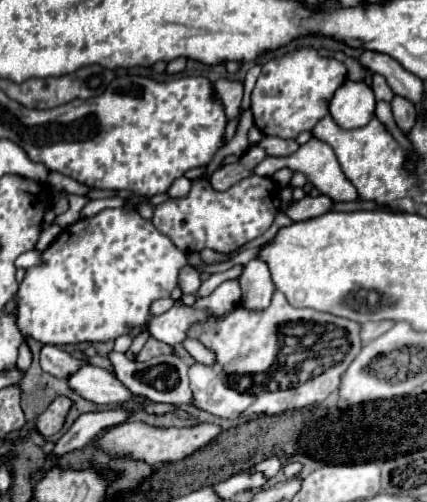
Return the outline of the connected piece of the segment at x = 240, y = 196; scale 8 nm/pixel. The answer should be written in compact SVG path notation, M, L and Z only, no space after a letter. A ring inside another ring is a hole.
M257 175L241 179L223 193L213 191L209 179L197 179L187 197L169 199L155 207L153 225L181 251L191 253L209 247L217 253L231 253L263 235L267 227L273 225L279 213L279 191L281 187L273 179Z

